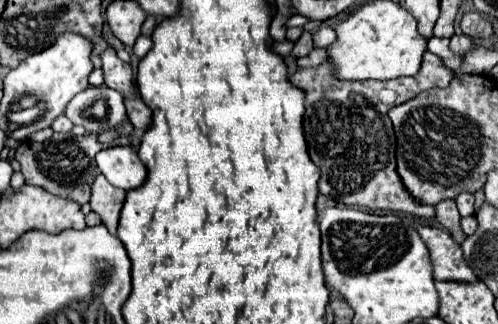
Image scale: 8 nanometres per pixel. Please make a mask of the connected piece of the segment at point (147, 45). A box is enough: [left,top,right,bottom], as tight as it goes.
[133,36,153,58]

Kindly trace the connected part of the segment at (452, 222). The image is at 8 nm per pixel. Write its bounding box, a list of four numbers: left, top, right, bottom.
[435,200,465,244]

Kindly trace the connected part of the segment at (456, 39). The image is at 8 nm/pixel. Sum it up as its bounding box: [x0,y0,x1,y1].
[451,34,475,56]

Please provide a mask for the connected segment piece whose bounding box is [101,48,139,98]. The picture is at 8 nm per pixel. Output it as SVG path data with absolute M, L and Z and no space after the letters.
M107 48L101 54L103 60L103 74L105 74L105 86L117 90L123 98L139 96L135 84L133 84L133 70L129 64L121 62L113 48Z

